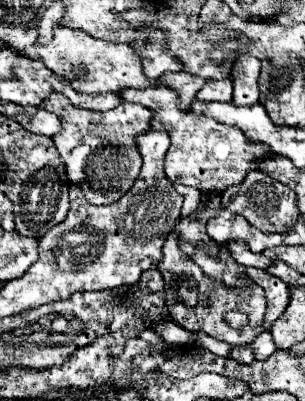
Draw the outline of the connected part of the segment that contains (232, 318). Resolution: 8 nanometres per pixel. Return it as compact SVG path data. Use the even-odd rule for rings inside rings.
M230 310L224 314L224 320L228 320L228 324L234 328L234 330L242 330L248 326L248 314L246 312L236 312L236 310Z

